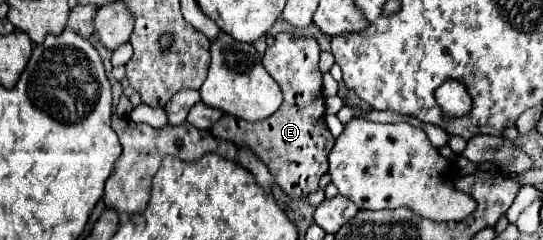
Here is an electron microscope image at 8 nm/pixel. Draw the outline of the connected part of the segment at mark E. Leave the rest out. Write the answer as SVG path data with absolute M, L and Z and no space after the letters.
M280 33L272 47L266 49L262 63L272 79L280 85L284 101L280 109L264 121L250 123L232 115L224 115L210 129L214 137L222 137L238 143L238 147L250 149L272 173L274 181L290 197L306 197L318 189L320 177L328 171L326 155L334 145L334 137L324 123L324 95L322 95L322 71L318 67L320 47L312 37L292 37Z

